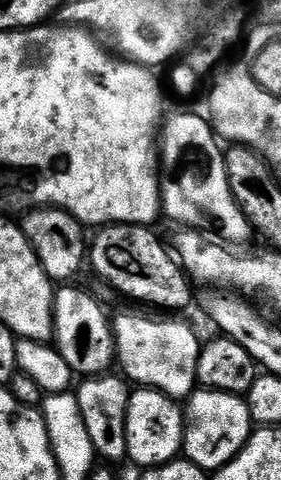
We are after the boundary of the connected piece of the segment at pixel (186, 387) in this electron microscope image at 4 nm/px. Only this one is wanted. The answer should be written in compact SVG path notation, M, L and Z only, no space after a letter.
M122 310L113 315L112 329L114 331L114 345L116 347L117 365L122 365L121 373L131 383L142 388L160 390L169 394L175 400L189 399L198 386L198 361L203 343L198 342L198 334L186 322L181 322L178 316L162 316L166 318L149 318L138 310Z

